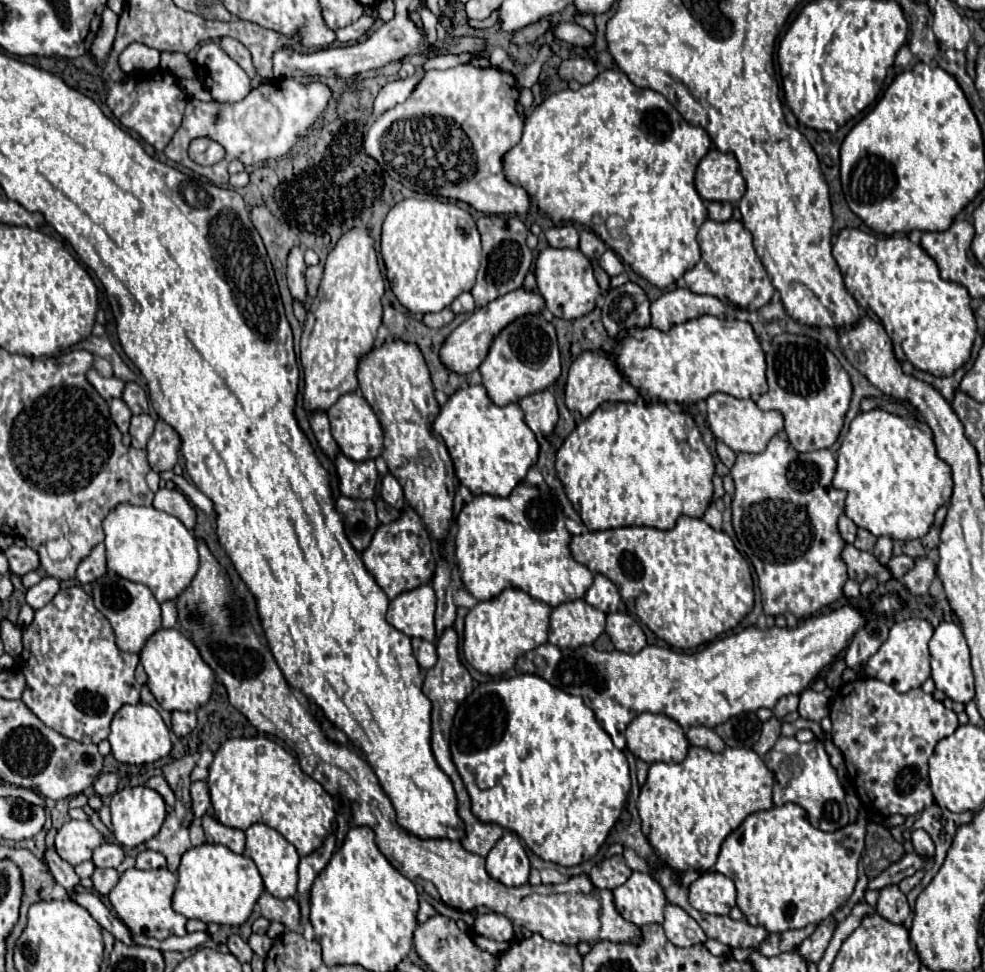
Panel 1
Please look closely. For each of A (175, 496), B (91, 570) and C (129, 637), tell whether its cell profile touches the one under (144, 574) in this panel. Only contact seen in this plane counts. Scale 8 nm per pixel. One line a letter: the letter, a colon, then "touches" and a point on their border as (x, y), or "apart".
A: touches (174, 516)
B: touches (105, 556)
C: touches (136, 582)

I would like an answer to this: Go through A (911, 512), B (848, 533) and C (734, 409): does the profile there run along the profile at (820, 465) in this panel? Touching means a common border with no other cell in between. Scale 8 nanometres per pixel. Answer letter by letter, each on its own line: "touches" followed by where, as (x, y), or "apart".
A: touches (839, 488)
B: touches (839, 531)
C: touches (765, 447)

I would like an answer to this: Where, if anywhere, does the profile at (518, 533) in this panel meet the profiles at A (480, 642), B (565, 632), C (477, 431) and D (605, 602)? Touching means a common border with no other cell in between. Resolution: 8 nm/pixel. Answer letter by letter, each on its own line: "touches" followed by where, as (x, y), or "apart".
A: touches (523, 592)
B: touches (567, 601)
C: touches (499, 496)
D: touches (589, 587)

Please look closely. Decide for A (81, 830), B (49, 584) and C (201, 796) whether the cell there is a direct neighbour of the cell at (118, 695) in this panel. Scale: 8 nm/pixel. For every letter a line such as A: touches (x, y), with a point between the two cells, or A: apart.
A: apart
B: touches (49, 601)
C: apart

